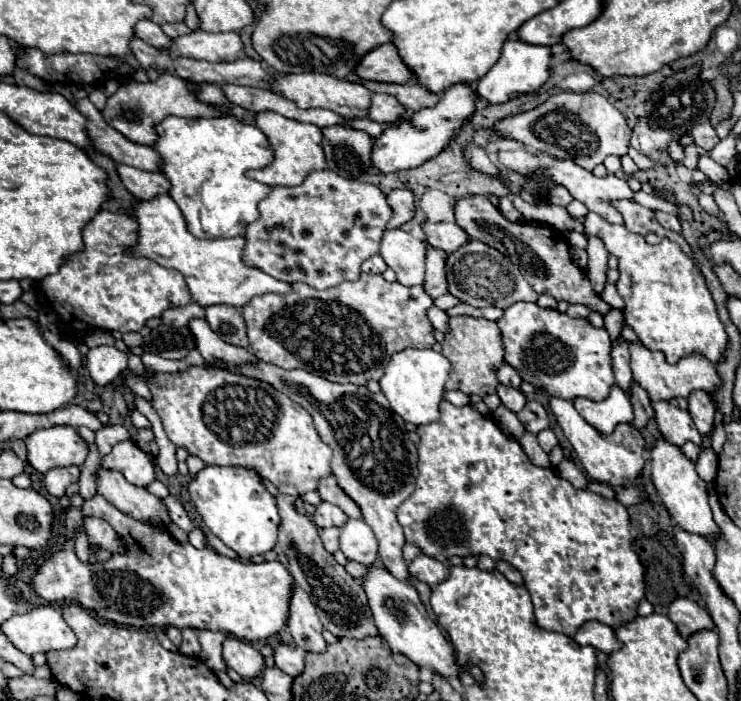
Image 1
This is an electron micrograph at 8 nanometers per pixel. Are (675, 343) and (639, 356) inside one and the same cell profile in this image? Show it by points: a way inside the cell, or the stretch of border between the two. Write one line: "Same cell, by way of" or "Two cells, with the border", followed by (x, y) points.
Two cells, with the border (638, 341), (651, 351), (663, 352), (668, 364), (676, 364), (678, 360), (694, 352), (700, 352), (708, 360), (716, 363)

